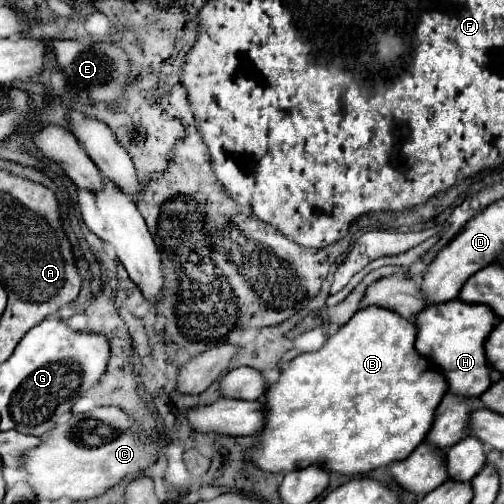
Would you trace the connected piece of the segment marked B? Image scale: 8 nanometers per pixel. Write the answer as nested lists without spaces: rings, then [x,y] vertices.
[[[364,307],[364,309],[356,311],[352,315],[352,319],[344,327],[338,329],[336,335],[328,337],[328,341],[326,341],[326,345],[322,349],[298,355],[290,363],[290,367],[286,371],[282,371],[282,377],[278,379],[278,383],[270,385],[268,391],[266,391],[266,427],[260,433],[260,445],[250,451],[250,457],[252,457],[254,465],[264,469],[264,471],[270,471],[270,473],[280,473],[280,471],[302,469],[302,467],[308,467],[308,465],[320,461],[332,473],[364,475],[364,473],[368,473],[372,469],[386,467],[386,465],[390,465],[394,461],[406,459],[426,439],[426,435],[428,435],[428,431],[430,431],[430,427],[434,423],[434,411],[440,405],[442,397],[448,393],[448,381],[442,375],[442,371],[434,363],[430,363],[426,357],[418,355],[418,351],[414,347],[416,333],[418,331],[416,331],[416,323],[414,321],[404,319],[402,315],[396,315],[394,311],[388,311],[386,307]]]

